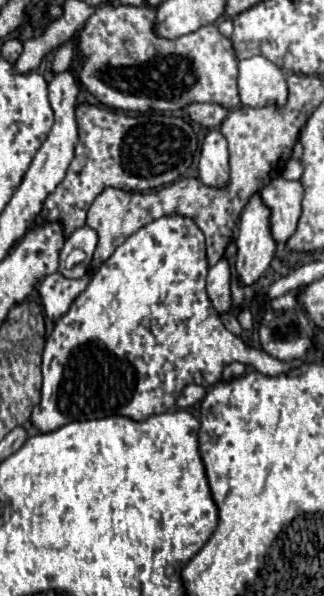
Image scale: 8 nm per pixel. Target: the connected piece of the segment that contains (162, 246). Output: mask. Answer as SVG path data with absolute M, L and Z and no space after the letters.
M178 214L152 220L118 246L50 334L54 340L54 358L42 386L42 402L34 408L30 418L38 432L52 432L74 420L92 420L114 414L138 422L154 414L164 414L176 406L184 386L194 382L210 388L222 378L222 370L232 362L242 362L268 376L300 368L304 360L274 360L272 356L266 356L262 348L244 342L224 328L220 314L212 308L206 294L208 268L202 230L194 220Z

